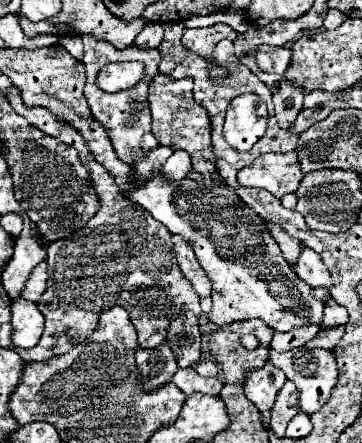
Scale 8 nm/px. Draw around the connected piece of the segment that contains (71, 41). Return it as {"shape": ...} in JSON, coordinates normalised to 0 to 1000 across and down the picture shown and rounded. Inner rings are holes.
{"shape":[[[202,79],[202,84],[169,84],[169,88],[163,88],[163,102],[180,106],[180,111],[191,111],[191,120],[196,120],[213,138],[229,133],[229,93],[224,93],[213,79]]]}

